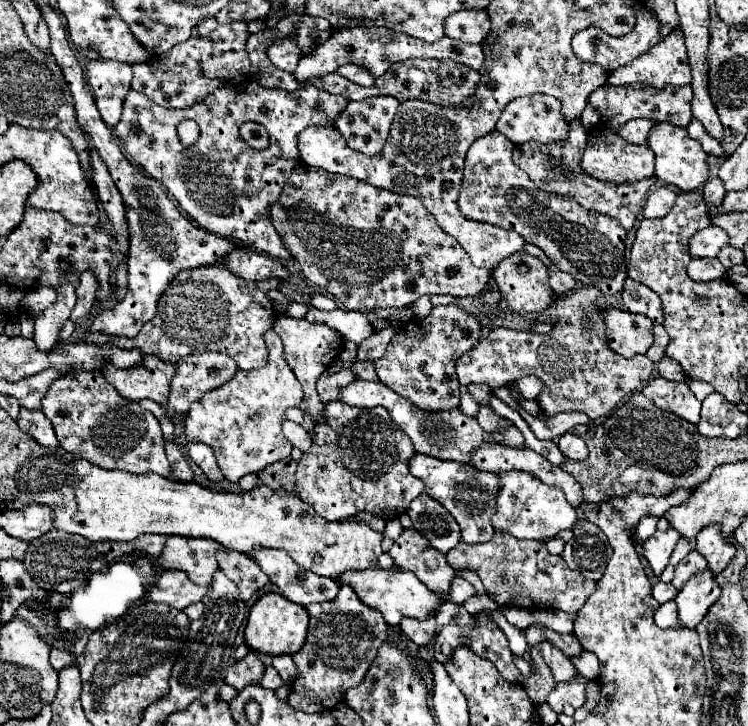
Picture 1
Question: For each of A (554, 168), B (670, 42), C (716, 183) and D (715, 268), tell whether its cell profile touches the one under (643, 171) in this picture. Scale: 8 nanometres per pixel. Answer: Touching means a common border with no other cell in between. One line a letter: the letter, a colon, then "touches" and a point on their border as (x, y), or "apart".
A: touches (604, 180)
B: touches (649, 85)
C: apart
D: apart

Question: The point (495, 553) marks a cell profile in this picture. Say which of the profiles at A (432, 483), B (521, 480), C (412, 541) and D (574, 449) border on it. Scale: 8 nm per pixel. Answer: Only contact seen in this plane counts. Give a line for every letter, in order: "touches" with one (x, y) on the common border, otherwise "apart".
A: touches (478, 542)
B: touches (515, 537)
C: touches (449, 564)
D: apart

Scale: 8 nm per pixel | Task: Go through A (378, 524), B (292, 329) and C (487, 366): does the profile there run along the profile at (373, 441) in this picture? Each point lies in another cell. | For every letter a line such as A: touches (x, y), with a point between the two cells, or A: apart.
A: touches (371, 514)
B: touches (324, 416)
C: apart

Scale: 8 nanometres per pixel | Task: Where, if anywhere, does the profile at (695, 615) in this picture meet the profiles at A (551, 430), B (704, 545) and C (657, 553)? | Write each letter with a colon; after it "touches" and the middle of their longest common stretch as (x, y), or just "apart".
A: apart
B: touches (711, 571)
C: apart

